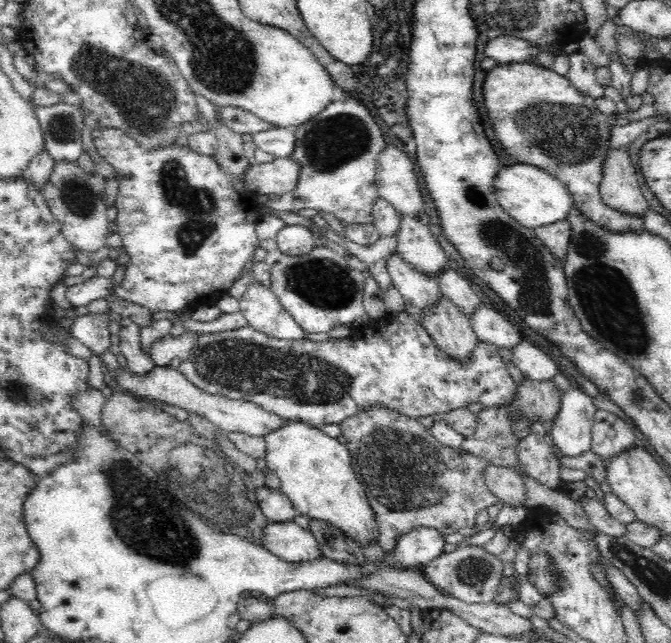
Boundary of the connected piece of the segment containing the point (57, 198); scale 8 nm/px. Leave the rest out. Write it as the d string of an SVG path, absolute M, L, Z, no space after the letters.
M54 162L50 180L46 182L42 192L47 206L59 222L61 233L74 248L84 253L96 252L106 245L106 237L110 234L106 217L108 207L105 205L102 194L107 179L97 171L87 174L82 171L76 162Z

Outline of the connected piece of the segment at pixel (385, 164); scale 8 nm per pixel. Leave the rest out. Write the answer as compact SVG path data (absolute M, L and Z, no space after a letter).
M386 145L376 160L379 198L392 205L400 216L422 218L426 214L426 206L418 188L414 162L410 161L408 154L393 145Z

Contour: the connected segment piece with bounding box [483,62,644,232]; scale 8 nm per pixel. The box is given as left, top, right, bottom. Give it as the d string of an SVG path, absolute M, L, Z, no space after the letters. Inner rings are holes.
M530 62L497 65L486 73L483 84L484 104L495 130L496 138L512 154L516 163L538 166L564 183L570 192L574 207L591 222L610 232L635 232L643 228L644 216L622 214L603 202L599 191L603 179L603 162L608 154L612 122L602 113L594 99L582 94L564 75L551 68Z

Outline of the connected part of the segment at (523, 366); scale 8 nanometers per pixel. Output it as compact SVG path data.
M524 338L511 351L511 360L525 375L525 378L542 381L553 380L559 372L558 365L550 360L550 357L541 348L534 346Z

